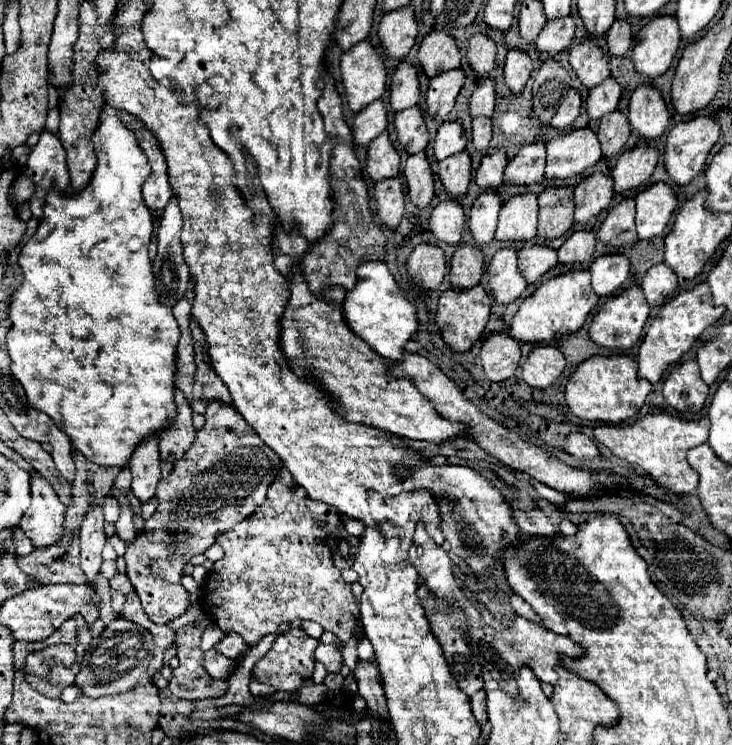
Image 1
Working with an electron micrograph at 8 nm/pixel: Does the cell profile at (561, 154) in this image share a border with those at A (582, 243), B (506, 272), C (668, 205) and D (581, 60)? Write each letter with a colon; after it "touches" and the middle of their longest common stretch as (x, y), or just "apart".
A: apart
B: apart
C: apart
D: apart

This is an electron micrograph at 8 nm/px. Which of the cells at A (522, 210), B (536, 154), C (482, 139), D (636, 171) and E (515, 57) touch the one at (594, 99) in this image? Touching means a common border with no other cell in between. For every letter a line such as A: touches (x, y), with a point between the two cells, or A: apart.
A: apart
B: apart
C: apart
D: apart
E: apart

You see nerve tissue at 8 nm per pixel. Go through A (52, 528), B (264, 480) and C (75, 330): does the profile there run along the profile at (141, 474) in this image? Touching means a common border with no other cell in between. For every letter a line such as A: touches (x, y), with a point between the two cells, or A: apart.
A: apart
B: touches (156, 487)
C: touches (139, 444)

